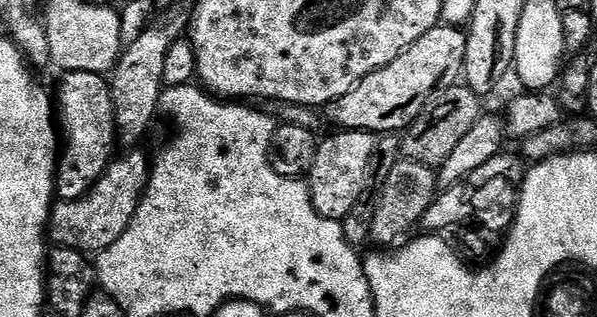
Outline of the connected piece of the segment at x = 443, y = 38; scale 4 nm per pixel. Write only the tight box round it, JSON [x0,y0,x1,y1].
[325,24,467,136]

